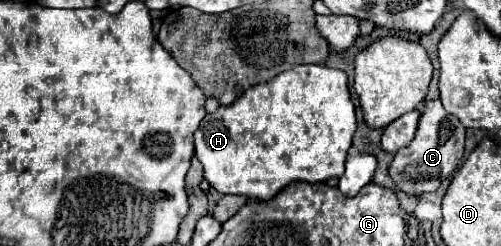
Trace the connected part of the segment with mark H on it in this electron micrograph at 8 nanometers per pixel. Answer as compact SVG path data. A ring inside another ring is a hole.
M296 65L290 71L284 71L280 75L276 75L270 83L260 83L260 85L252 85L248 87L234 105L226 105L226 107L218 107L214 113L206 115L194 135L196 141L196 157L200 159L200 163L204 165L204 179L222 195L246 195L246 197L254 197L260 201L268 201L274 195L278 195L282 189L286 189L290 183L294 181L306 181L306 183L324 183L330 177L342 177L344 173L344 161L346 161L346 153L352 145L352 135L356 131L356 109L354 103L350 99L350 91L348 91L348 81L346 81L346 73L340 69L330 69L326 65Z

